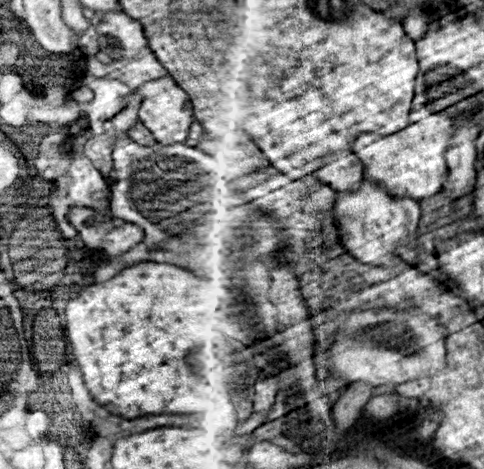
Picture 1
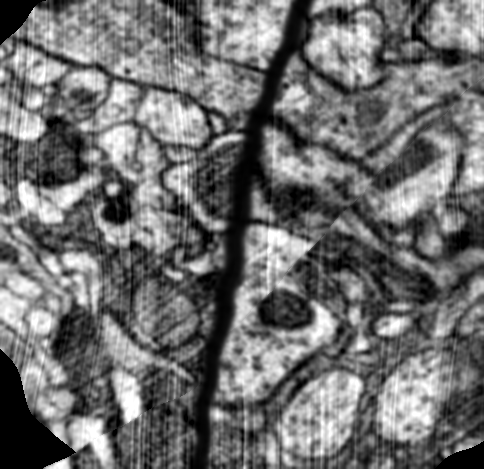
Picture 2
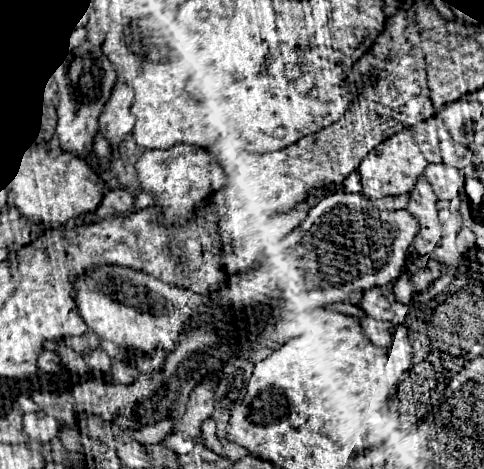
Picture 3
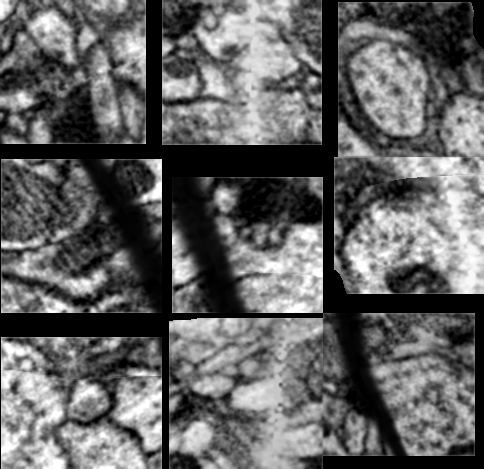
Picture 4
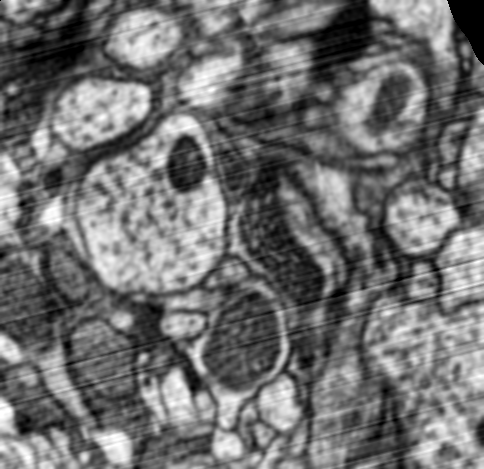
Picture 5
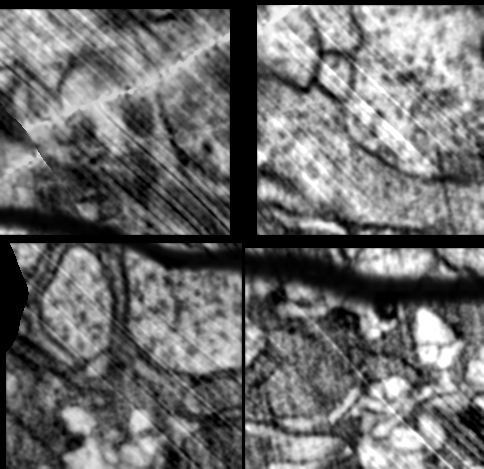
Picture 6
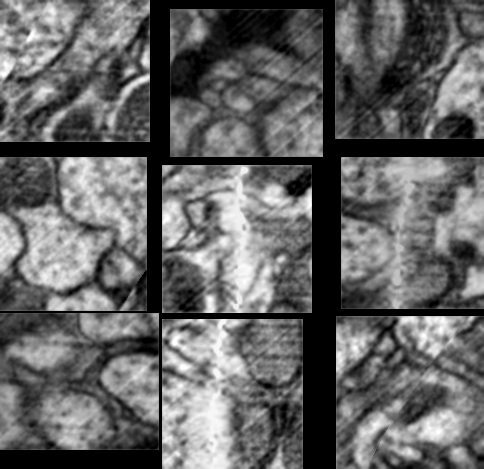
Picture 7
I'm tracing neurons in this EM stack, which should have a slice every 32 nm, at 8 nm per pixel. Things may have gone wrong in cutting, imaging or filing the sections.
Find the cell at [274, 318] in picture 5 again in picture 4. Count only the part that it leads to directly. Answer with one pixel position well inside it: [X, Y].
[7, 204]

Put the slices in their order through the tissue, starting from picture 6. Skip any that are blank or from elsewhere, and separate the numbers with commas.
6, 3, 2, 1, 4, 7, 5

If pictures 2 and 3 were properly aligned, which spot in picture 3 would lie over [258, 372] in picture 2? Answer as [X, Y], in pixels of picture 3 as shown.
[311, 460]

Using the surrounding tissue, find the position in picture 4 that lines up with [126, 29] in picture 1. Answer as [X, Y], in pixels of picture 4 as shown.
[167, 85]

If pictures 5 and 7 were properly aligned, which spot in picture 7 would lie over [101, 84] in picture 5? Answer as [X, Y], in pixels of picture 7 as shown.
[137, 408]

